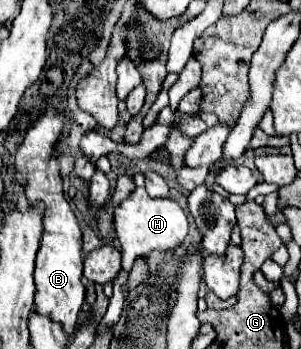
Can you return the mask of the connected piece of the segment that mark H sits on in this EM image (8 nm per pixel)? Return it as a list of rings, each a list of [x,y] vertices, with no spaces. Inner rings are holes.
[[[136,187],[114,211],[114,225],[116,225],[116,237],[122,245],[122,268],[118,274],[118,277],[114,279],[114,295],[110,299],[110,307],[102,319],[102,323],[98,325],[104,327],[104,325],[110,325],[112,321],[118,321],[120,317],[120,311],[122,311],[122,305],[124,305],[124,295],[120,293],[122,291],[122,283],[126,281],[126,275],[130,272],[130,267],[134,264],[136,257],[142,257],[142,255],[148,255],[152,251],[174,251],[176,245],[182,243],[182,239],[186,237],[188,233],[188,219],[186,219],[186,213],[180,209],[180,205],[172,199],[154,199],[146,193],[144,187]]]

